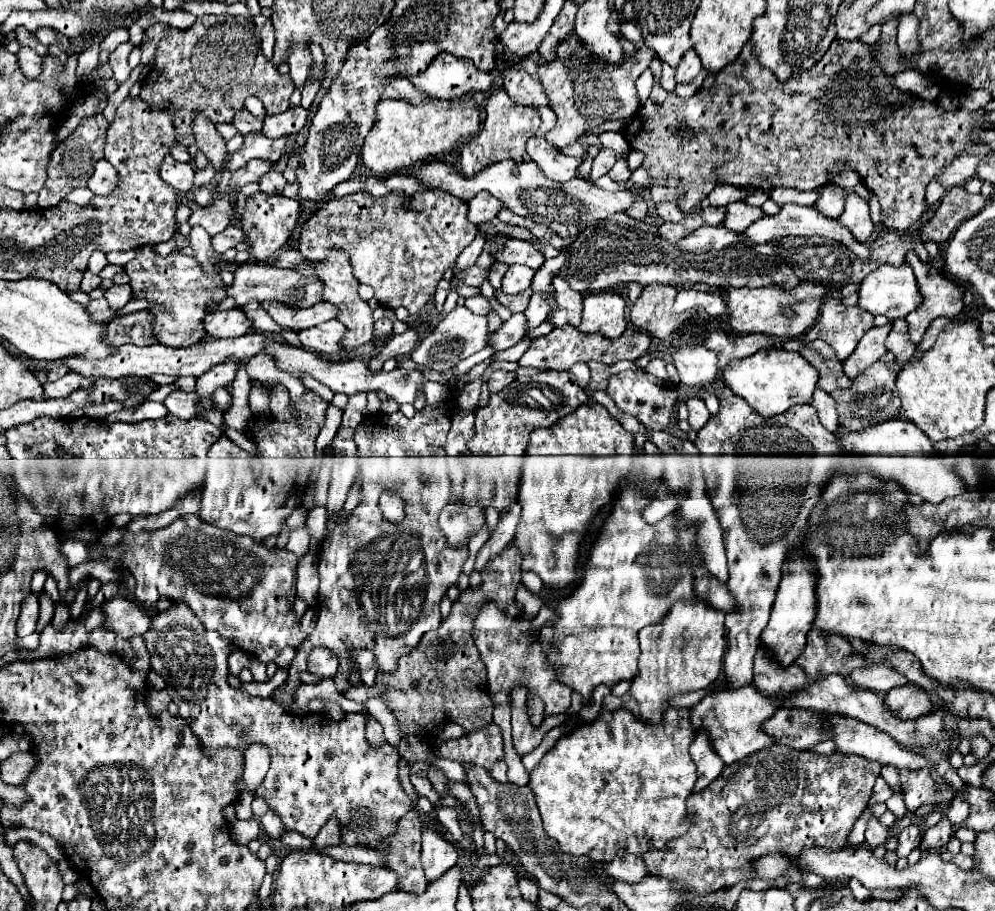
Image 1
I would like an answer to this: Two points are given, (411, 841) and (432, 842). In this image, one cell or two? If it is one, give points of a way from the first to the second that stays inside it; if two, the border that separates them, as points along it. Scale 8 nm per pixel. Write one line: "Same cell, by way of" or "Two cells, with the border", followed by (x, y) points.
Two cells, with the border (426, 828), (422, 832), (421, 863), (423, 866), (423, 871), (425, 872), (425, 875), (429, 878), (430, 882)

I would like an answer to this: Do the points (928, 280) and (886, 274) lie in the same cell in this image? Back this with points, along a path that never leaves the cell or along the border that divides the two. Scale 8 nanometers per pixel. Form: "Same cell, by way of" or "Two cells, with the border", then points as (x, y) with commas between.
Two cells, with the border (905, 320), (907, 315), (917, 309), (923, 302), (923, 296), (919, 291), (913, 268), (906, 262)

